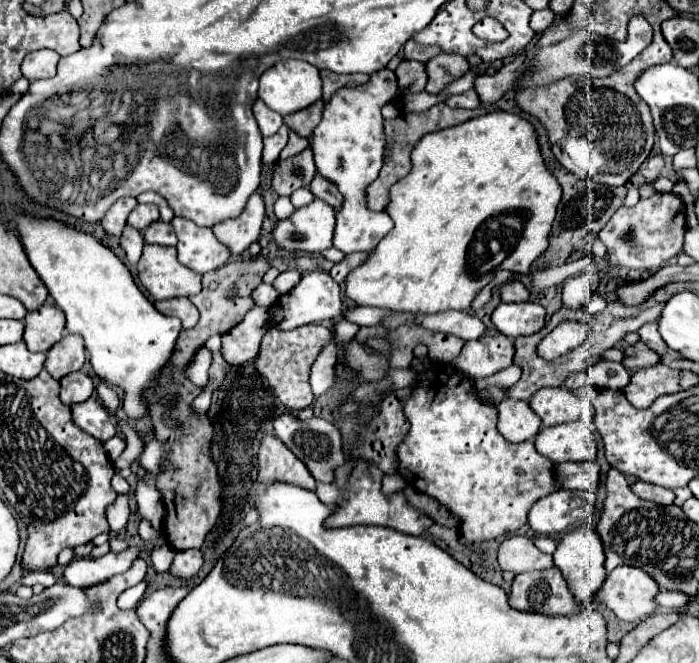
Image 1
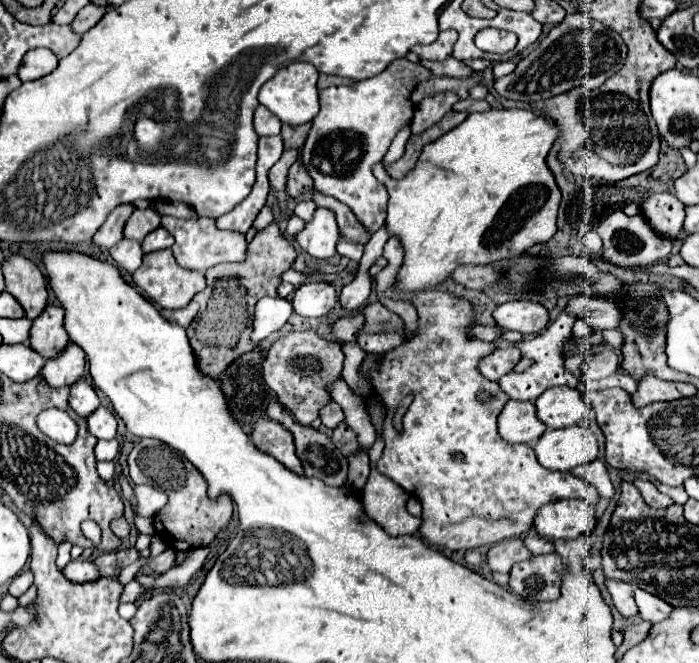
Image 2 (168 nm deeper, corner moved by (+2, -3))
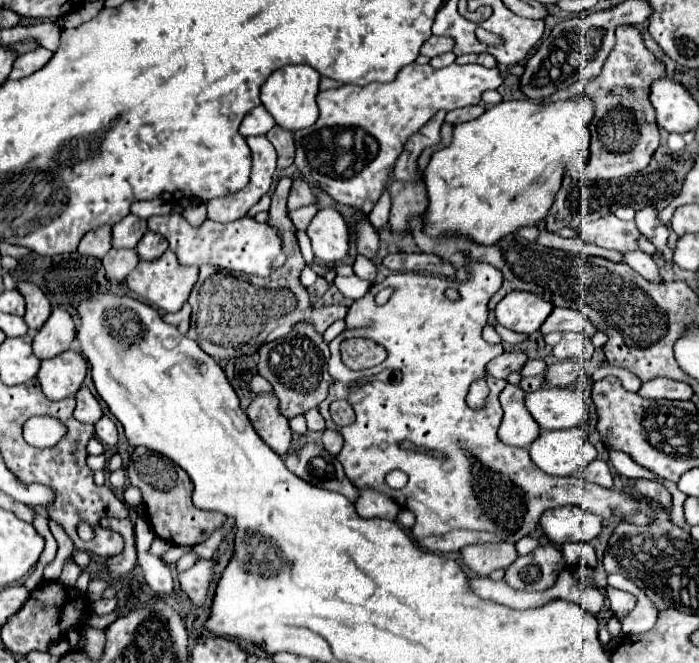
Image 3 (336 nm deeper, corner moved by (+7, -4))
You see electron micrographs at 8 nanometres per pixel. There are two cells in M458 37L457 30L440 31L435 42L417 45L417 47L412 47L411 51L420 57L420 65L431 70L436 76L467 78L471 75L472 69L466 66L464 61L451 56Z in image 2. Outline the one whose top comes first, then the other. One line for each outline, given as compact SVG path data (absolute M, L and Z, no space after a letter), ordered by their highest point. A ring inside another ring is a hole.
M448 29L440 31L438 39L435 42L427 45L417 45L417 47L412 47L411 51L415 52L420 59L444 61L452 55L458 37L457 30Z
M452 56L444 61L431 61L421 59L421 66L431 70L436 76L451 76L454 78L467 78L471 75L472 69L465 65L464 61L457 60Z

